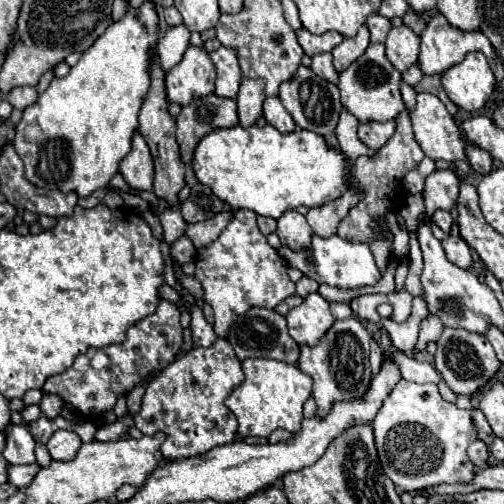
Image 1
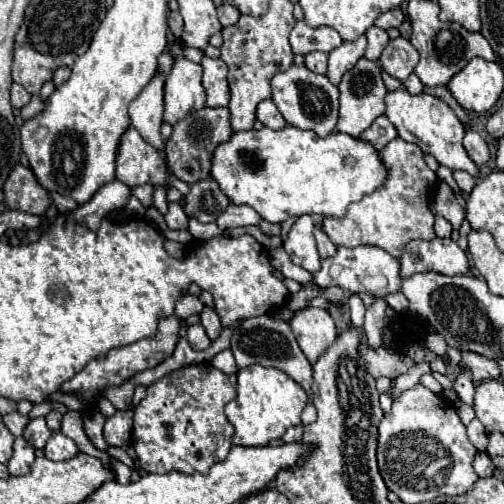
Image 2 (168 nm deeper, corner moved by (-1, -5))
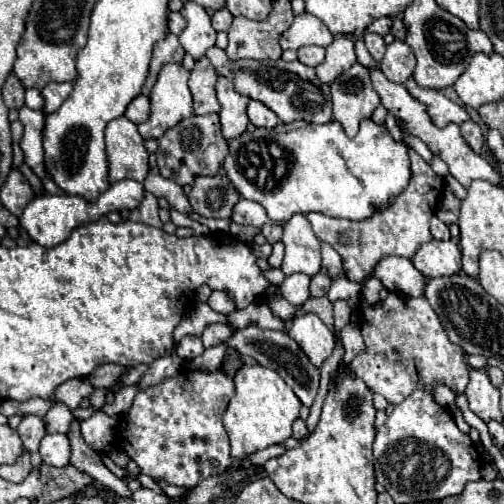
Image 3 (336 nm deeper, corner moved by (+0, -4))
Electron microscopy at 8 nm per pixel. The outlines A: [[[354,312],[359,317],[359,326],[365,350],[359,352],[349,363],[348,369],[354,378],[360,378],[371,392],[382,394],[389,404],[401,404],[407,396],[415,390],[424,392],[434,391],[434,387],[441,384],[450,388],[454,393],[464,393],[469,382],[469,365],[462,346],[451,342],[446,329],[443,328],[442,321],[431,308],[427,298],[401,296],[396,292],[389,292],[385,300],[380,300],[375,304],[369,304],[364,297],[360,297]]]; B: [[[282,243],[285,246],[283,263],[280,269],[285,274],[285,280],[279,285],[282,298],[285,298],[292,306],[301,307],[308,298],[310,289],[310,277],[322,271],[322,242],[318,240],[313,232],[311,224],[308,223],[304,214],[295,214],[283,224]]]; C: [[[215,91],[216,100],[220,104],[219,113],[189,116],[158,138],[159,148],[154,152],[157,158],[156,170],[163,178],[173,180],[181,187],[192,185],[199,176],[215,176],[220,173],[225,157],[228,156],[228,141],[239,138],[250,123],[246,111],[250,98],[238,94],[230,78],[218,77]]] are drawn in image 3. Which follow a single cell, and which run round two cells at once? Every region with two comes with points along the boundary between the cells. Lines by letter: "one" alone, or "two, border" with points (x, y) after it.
A: one
B: two, border (310, 276), (306, 273), (296, 272), (285, 277)
C: two, border (218, 113), (219, 130), (222, 137), (227, 141)

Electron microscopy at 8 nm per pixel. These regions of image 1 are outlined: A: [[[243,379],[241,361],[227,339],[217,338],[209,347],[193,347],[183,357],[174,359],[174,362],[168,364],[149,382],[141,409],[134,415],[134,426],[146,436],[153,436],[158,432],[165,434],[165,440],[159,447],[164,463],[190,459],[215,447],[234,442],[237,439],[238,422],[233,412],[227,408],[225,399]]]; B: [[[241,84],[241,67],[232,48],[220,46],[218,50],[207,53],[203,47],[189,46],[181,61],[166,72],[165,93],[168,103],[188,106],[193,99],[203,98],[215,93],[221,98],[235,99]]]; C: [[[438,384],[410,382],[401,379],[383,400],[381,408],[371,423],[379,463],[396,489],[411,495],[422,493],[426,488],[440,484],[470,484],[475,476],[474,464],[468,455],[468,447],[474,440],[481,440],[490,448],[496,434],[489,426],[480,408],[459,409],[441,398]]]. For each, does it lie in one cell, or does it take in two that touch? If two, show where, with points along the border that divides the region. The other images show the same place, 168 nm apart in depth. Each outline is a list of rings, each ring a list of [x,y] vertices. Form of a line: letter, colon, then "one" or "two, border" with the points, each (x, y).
A: one
B: two, border (209, 53), (208, 56), (215, 72), (213, 81), (214, 92)
C: two, border (470, 409), (473, 424), (477, 438)

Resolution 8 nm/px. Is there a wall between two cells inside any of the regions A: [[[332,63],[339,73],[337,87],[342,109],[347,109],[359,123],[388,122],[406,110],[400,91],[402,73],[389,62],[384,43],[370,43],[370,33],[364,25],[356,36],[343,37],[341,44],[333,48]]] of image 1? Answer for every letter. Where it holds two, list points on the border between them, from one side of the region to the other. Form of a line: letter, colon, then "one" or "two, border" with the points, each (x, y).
A: two, border (370, 43), (358, 57), (339, 73)

